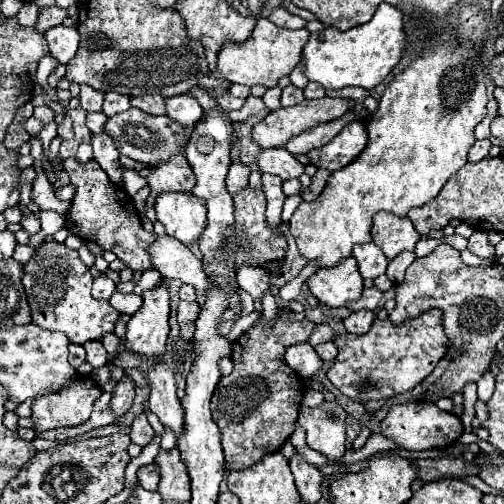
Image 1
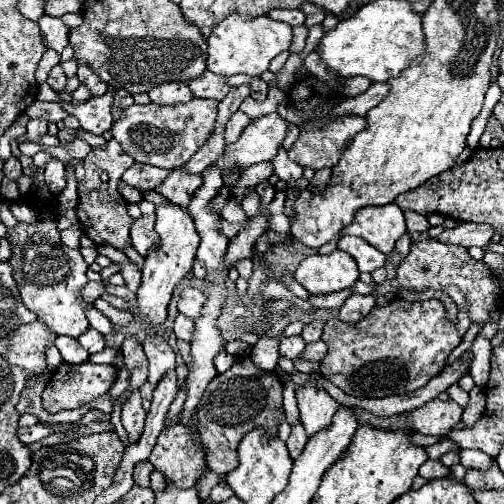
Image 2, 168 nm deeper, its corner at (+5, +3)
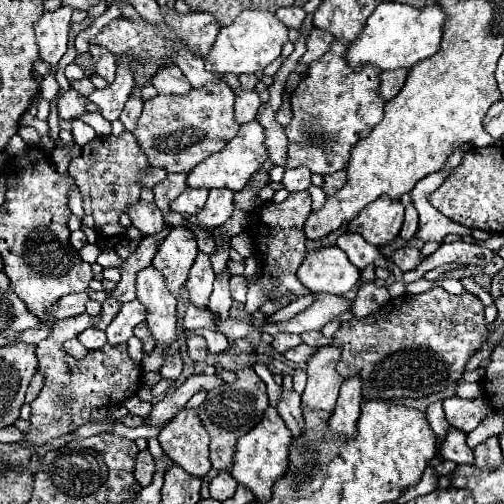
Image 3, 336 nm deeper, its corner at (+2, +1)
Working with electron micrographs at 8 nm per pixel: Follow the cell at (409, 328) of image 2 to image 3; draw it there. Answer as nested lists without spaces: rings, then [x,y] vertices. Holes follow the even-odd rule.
[[[434,288],[434,290],[428,290],[428,292],[422,292],[422,294],[416,294],[416,298],[412,296],[400,296],[400,298],[394,298],[390,300],[386,306],[382,306],[382,310],[366,316],[366,318],[354,318],[350,322],[342,322],[342,326],[338,328],[336,336],[334,336],[334,342],[336,346],[342,348],[342,360],[338,362],[338,372],[348,378],[352,374],[360,374],[362,380],[364,380],[364,398],[372,398],[372,396],[378,396],[382,400],[396,400],[396,398],[422,398],[422,396],[428,396],[428,394],[434,394],[434,392],[440,392],[444,388],[448,388],[450,384],[456,384],[462,374],[464,374],[464,368],[466,368],[466,362],[470,360],[470,356],[486,342],[488,338],[488,328],[486,328],[486,320],[484,320],[484,304],[478,300],[478,296],[470,294],[468,290],[464,290],[460,296],[454,296],[454,294],[448,294],[446,290],[442,288]]]

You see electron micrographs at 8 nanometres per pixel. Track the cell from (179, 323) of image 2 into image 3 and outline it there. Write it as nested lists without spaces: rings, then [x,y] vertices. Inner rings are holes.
[[[192,334],[192,336],[186,338],[186,344],[188,344],[188,354],[194,362],[204,362],[206,360],[208,350],[206,350],[206,340],[202,336]]]

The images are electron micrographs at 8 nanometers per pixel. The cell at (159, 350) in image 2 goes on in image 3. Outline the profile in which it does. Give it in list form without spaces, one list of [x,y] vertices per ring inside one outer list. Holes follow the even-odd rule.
[[[148,266],[136,274],[136,296],[148,310],[146,322],[148,322],[148,328],[150,328],[156,344],[174,342],[176,340],[176,298],[170,294],[170,290],[166,290],[164,278],[158,276],[152,266]]]

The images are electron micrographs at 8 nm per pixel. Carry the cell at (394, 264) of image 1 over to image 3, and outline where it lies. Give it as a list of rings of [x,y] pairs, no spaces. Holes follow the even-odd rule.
[[[410,202],[410,204],[406,206],[406,220],[404,220],[400,238],[402,238],[402,240],[412,240],[414,234],[416,234],[416,230],[418,230],[418,212],[416,212],[414,204]]]

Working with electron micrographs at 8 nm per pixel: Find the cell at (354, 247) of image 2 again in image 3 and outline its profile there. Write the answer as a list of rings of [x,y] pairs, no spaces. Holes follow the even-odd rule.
[[[342,232],[342,234],[338,236],[336,246],[338,246],[342,252],[346,252],[348,260],[350,260],[356,268],[360,268],[360,270],[364,270],[364,268],[370,266],[370,264],[382,266],[382,268],[388,266],[388,260],[380,254],[380,250],[378,250],[374,244],[368,244],[360,234]]]

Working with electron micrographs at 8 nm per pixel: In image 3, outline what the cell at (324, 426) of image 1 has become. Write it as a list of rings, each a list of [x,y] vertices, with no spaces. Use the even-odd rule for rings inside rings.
[[[338,346],[316,348],[308,362],[308,384],[302,394],[302,404],[332,412],[344,378],[338,374],[336,364],[340,358]]]

